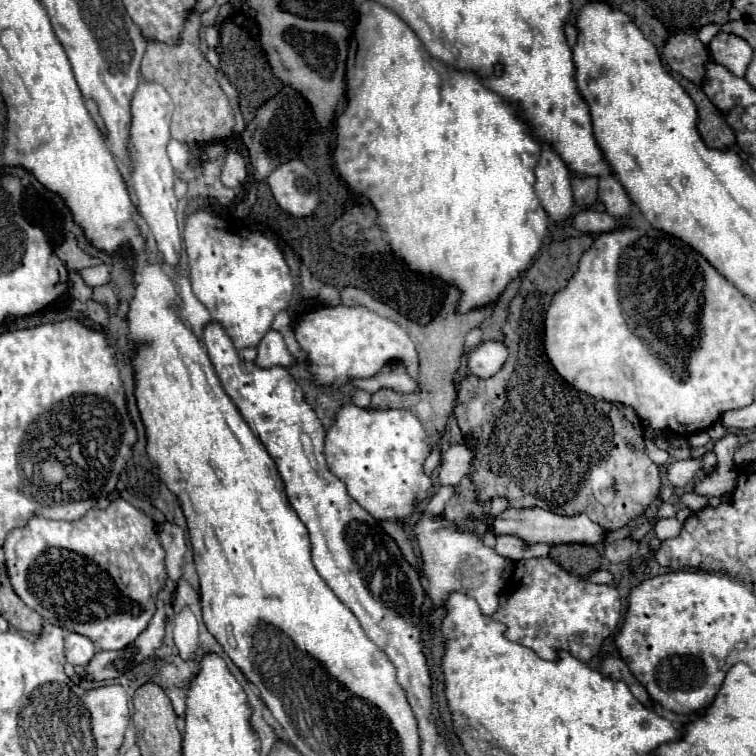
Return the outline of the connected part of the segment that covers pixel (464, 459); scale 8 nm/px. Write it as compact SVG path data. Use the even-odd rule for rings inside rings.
M466 440L460 442L452 442L444 452L442 452L442 460L438 466L438 480L440 484L460 484L460 480L464 476L468 476L470 472L470 462L474 458L474 446L468 444Z

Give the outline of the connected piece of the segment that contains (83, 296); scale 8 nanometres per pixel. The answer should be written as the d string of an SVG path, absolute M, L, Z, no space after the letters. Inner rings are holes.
M70 272L70 290L68 292L72 298L76 298L80 302L92 300L92 288L88 288L76 272Z

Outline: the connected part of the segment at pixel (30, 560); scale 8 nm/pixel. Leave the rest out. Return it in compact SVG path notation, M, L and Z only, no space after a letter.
M116 498L106 510L92 508L74 522L32 516L24 526L14 528L6 536L2 548L16 594L32 610L40 612L46 622L60 624L68 632L88 636L98 650L122 650L146 630L156 612L156 594L168 578L164 568L166 554L158 542L156 522L124 498Z

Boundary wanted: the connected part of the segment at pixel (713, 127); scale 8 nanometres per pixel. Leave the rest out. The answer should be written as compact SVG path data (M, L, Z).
M680 78L679 82L698 108L698 132L704 144L716 150L730 148L734 144L734 132L726 126L724 116L714 108L714 104L706 98L700 86L688 82L685 78Z

